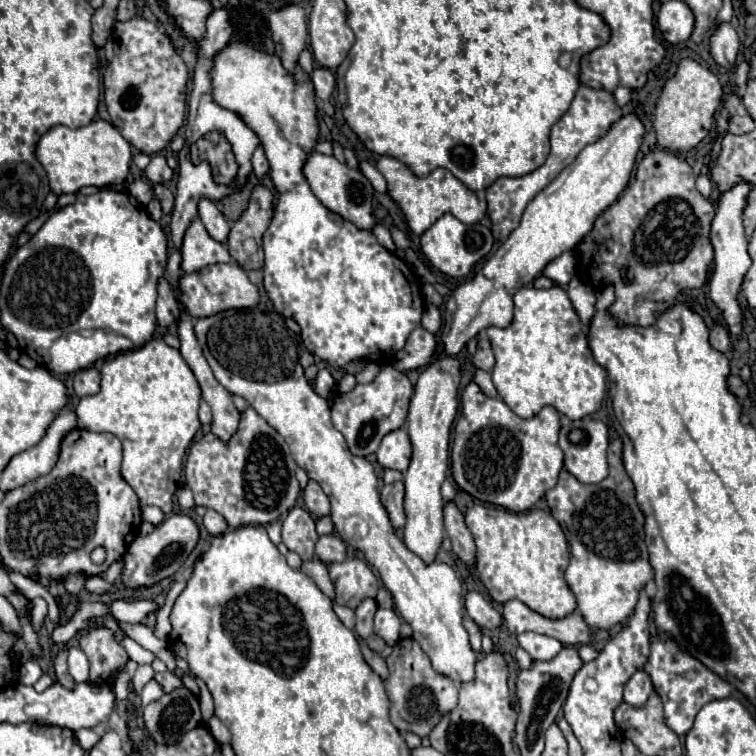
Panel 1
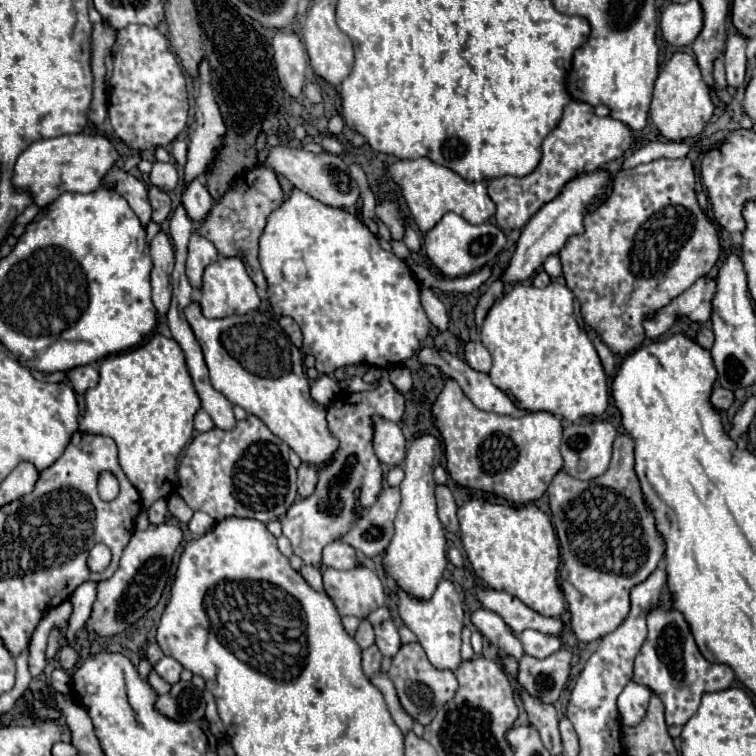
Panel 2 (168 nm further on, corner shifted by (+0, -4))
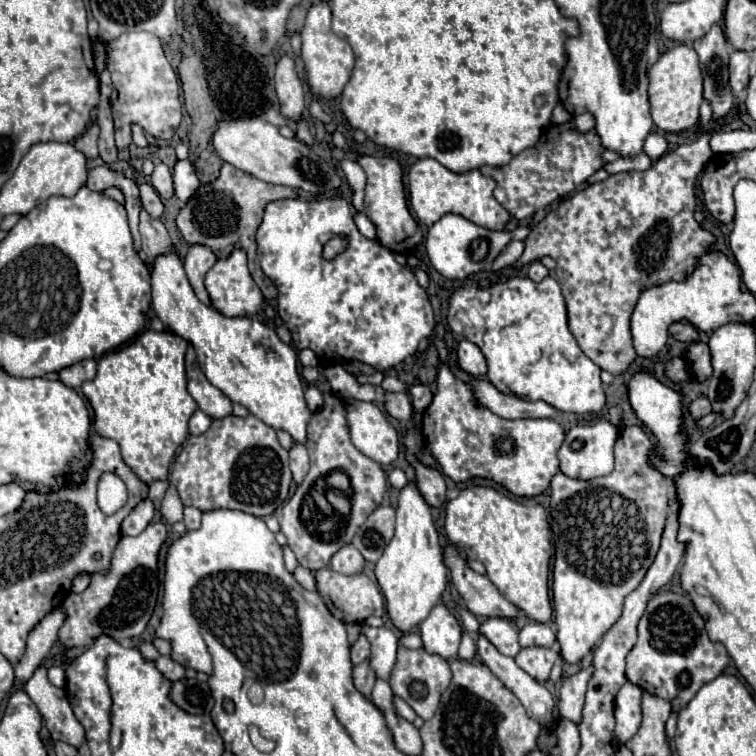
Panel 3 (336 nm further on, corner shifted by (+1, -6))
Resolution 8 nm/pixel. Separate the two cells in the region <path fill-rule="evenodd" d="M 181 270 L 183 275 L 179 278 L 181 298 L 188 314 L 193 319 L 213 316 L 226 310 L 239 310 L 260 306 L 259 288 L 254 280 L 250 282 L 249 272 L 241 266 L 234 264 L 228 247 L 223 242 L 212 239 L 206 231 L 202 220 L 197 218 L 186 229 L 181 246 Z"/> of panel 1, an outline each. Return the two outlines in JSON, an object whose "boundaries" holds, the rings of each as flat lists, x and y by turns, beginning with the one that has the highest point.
{"boundaries":[[[197,217,186,229,181,256,181,270,186,274,201,271,214,264,233,262,225,243,212,239,202,220]],[[231,263,214,264,201,271,191,274,183,273,179,278,181,298,178,299,184,305,188,314,193,319,213,316,226,310,239,310,260,306,259,288,254,280,248,280,249,272,244,271,241,266]]]}

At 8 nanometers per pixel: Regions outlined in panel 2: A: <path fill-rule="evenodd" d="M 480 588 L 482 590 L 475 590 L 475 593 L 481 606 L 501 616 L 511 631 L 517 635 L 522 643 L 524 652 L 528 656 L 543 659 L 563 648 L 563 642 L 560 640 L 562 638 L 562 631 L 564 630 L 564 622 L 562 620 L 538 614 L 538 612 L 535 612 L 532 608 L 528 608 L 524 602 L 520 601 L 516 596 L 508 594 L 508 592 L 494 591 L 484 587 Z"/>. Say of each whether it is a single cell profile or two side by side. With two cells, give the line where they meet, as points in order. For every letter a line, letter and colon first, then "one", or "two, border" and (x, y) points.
A: two, border (517, 635), (522, 630), (531, 628), (541, 633), (554, 635), (559, 639)

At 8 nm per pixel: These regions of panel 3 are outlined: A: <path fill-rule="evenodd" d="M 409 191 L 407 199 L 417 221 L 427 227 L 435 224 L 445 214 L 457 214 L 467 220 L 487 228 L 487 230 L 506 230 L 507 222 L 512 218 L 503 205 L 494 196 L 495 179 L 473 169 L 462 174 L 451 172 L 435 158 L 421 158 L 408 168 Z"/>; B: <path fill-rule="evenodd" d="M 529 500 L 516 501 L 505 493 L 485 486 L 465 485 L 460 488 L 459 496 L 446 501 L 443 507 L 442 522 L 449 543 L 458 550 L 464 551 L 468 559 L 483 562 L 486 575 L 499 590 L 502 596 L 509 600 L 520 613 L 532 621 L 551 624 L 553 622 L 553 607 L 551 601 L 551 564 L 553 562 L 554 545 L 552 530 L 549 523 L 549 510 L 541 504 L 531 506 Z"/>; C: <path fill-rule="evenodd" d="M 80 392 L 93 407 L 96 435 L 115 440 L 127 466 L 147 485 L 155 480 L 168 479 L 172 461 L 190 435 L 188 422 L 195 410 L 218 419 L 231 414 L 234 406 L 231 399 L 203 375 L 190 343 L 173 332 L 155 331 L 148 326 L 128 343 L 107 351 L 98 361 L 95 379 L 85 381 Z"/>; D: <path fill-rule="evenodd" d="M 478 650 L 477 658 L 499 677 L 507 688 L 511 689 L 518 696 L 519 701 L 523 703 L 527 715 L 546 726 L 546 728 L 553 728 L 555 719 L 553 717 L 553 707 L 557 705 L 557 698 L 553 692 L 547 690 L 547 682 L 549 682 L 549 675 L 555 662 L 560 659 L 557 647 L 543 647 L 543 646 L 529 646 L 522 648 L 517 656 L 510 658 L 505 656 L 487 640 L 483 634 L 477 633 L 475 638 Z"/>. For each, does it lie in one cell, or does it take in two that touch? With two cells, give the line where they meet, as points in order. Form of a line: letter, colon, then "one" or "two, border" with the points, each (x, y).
A: one
B: one
C: two, border (189, 346), (184, 354), (186, 390), (198, 408)
D: two, border (514, 658), (514, 661), (529, 675), (537, 681), (546, 684)

